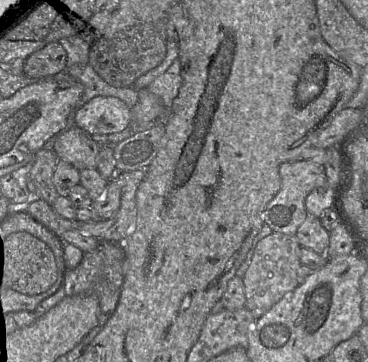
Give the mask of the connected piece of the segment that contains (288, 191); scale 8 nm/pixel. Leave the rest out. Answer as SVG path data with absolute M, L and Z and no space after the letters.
M296 160L282 163L279 166L279 175L281 178L281 189L267 204L262 213L262 220L264 225L267 225L275 233L295 235L307 216L305 208L306 197L312 190L327 184L325 169L323 165Z

